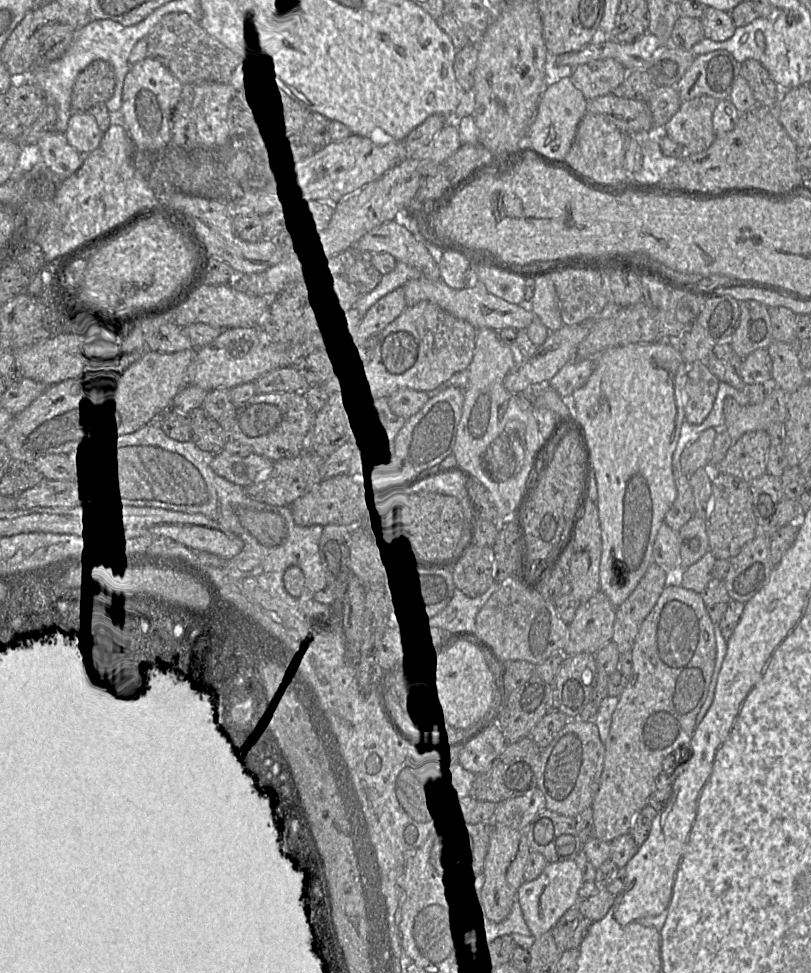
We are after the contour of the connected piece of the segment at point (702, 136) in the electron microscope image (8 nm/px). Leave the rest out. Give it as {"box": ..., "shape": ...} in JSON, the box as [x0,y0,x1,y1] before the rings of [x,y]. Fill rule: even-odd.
{"box":[662,95,718,156],"shape":[[[706,95],[682,102],[678,111],[665,124],[662,134],[682,145],[685,148],[685,156],[687,154],[700,153],[708,149],[715,140],[712,121],[717,103],[718,100],[716,98]]]}

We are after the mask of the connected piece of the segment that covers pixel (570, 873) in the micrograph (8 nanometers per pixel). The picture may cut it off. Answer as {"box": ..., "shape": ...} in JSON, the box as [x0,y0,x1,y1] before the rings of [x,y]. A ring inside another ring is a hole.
{"box":[517,860,583,938],"shape":[[[575,860],[548,863],[536,879],[523,882],[517,892],[517,901],[531,935],[536,938],[551,931],[568,910],[577,906],[583,884],[582,872]]]}

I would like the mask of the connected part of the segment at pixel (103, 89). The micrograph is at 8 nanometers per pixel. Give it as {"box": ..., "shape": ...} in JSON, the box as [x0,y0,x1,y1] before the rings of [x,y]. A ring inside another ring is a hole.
{"box":[71,60,115,112],"shape":[[[96,60],[90,63],[77,76],[71,94],[72,112],[87,112],[99,103],[106,103],[113,95],[115,89],[115,72],[109,62]]]}

